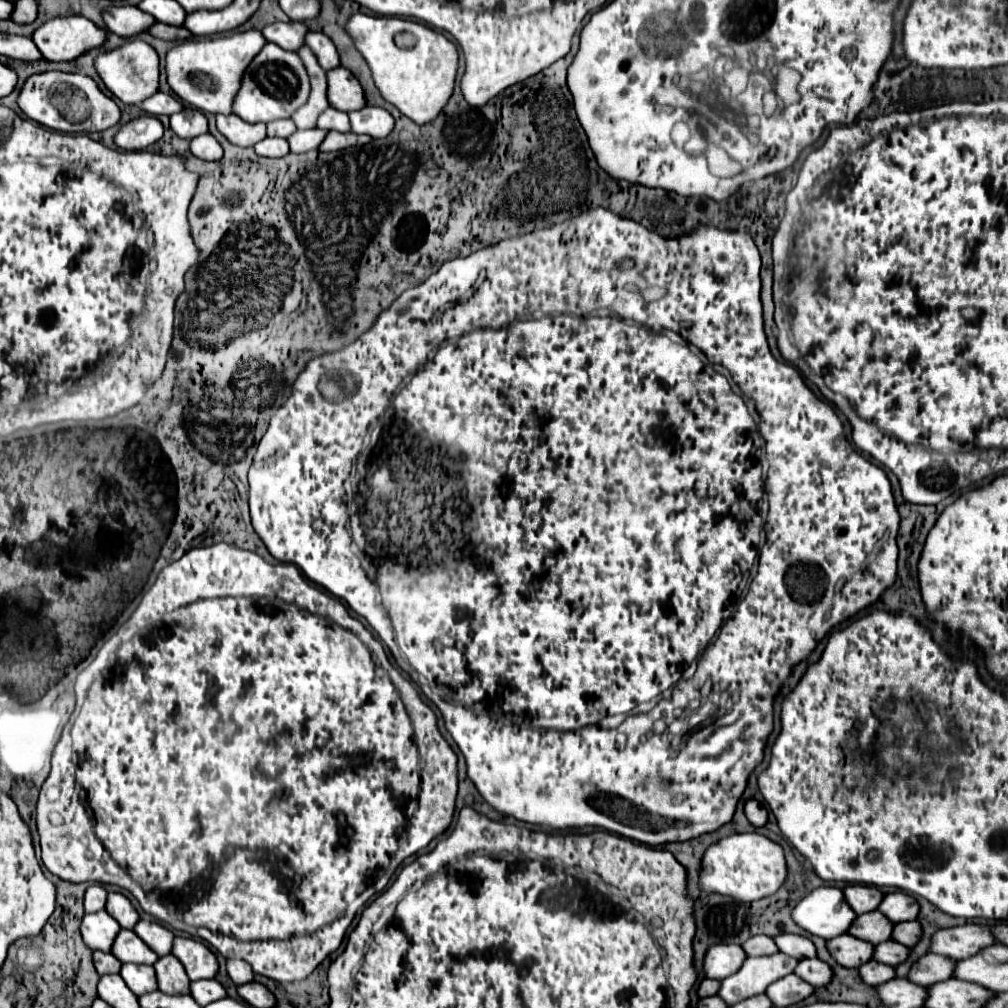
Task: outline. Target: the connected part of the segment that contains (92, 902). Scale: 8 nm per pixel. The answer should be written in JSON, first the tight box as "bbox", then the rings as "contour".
{"bbox":[84,883,106,913],"contour":[[[98,883],[90,885],[86,889],[86,895],[84,895],[84,909],[88,913],[94,913],[94,911],[104,909],[104,905],[106,905],[106,889]]]}

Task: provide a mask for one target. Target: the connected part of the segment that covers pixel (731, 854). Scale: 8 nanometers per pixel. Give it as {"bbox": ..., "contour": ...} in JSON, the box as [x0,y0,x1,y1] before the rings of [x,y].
{"bbox":[700,833,786,901],"contour":[[[734,833],[712,843],[700,861],[700,891],[718,893],[738,901],[756,901],[780,889],[786,879],[784,851],[760,833]]]}

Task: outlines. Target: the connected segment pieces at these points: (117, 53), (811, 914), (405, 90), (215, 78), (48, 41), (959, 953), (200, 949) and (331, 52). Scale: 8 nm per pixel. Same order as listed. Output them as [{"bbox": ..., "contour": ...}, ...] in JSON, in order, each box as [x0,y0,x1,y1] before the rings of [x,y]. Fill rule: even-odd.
[{"bbox":[94,37,158,105],"contour":[[[130,37],[124,45],[112,49],[112,51],[100,51],[94,57],[94,67],[104,81],[104,85],[122,101],[128,105],[138,105],[142,99],[150,97],[158,91],[158,55],[156,51],[142,39]]]},{"bbox":[792,887,856,939],"contour":[[[818,887],[794,907],[792,919],[808,933],[832,939],[846,933],[856,919],[856,913],[844,901],[838,887]]]},{"bbox":[346,13,458,125],"contour":[[[354,13],[348,19],[346,33],[352,37],[354,47],[366,59],[372,71],[374,85],[388,103],[392,103],[402,115],[406,115],[418,125],[436,119],[454,89],[458,53],[452,41],[448,41],[442,33],[436,33],[416,21],[406,21],[400,17],[372,17],[364,13]],[[400,31],[414,35],[414,47],[396,47],[394,35]]]},{"bbox":[166,29,266,113],"contour":[[[250,29],[228,37],[190,37],[166,55],[166,77],[172,91],[188,105],[204,113],[232,113],[232,99],[240,89],[240,79],[246,65],[258,55],[266,39],[260,31]]]},{"bbox":[32,15,106,61],"contour":[[[82,15],[52,17],[32,33],[42,57],[50,61],[72,61],[84,51],[100,47],[104,39],[106,33]]]},{"bbox":[930,925,996,961],"contour":[[[960,925],[950,929],[938,929],[930,939],[930,953],[950,957],[954,961],[976,955],[984,947],[996,943],[992,933],[982,925]]]},{"bbox":[172,937,218,981],"contour":[[[176,937],[172,945],[172,955],[180,959],[180,963],[186,967],[186,973],[192,981],[210,979],[218,971],[218,961],[214,953],[202,941]]]},{"bbox":[304,33,340,69],"contour":[[[306,33],[306,39],[304,39],[304,45],[308,45],[312,49],[312,53],[316,55],[318,63],[322,69],[334,69],[340,65],[340,59],[338,59],[338,53],[336,53],[336,47],[334,43],[324,35],[324,33]]]}]

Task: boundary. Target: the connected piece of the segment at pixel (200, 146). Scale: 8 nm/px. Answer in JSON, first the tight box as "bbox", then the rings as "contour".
{"bbox":[190,133,222,161],"contour":[[[210,133],[190,139],[190,151],[204,161],[218,161],[222,157],[222,147]]]}

